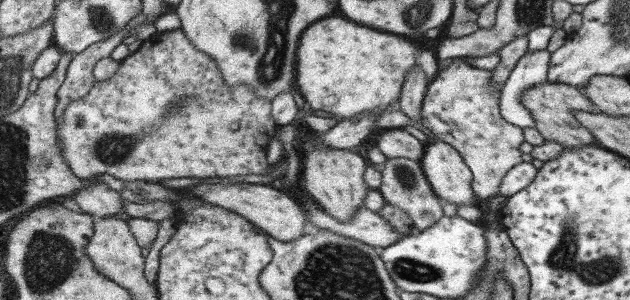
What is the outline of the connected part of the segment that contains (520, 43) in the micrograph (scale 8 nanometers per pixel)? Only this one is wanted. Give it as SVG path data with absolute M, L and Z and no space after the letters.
M526 36L513 38L508 49L499 51L499 62L492 71L477 69L476 67L467 65L467 63L462 61L463 59L465 60L465 57L453 59L445 69L441 69L439 72L437 69L434 78L428 81L425 94L422 98L420 124L427 128L435 138L446 142L459 153L462 162L471 171L471 190L478 199L497 195L499 182L501 182L501 178L503 178L505 172L522 162L521 152L519 152L519 144L524 141L522 128L513 126L513 124L509 124L509 122L505 122L501 118L498 111L498 96L511 69L515 66L519 58L525 54L527 43Z

